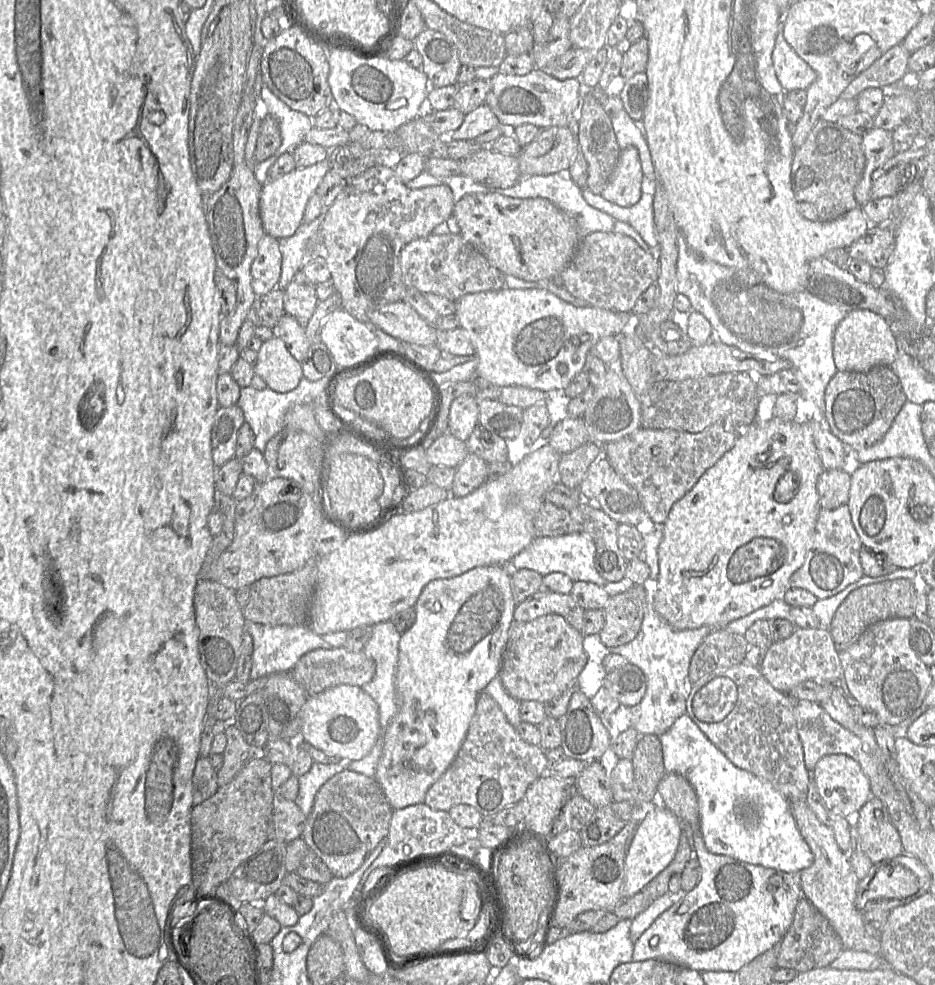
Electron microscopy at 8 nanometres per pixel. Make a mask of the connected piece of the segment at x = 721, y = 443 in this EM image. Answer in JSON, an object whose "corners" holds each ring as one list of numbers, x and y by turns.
{"corners":[[720,420,699,433,640,428,604,445,602,456,636,490,648,518,656,524,664,524,674,503,683,498,700,477,733,448,743,431,731,420]]}

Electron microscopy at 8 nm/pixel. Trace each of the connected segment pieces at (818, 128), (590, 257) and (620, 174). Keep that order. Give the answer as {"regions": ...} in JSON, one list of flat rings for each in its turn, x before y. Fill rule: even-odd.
{"regions":[[[819,120,803,145,795,150,791,166,791,185,797,202,815,206,818,221,831,221,858,208,854,191,865,168,863,137,836,122]],[[613,231,594,232,580,241,560,277,569,293,591,306,631,313,641,294,656,283,659,267,659,261,632,238]],[[629,146,621,150,618,164,601,195,616,205,631,207,642,196,643,181,639,152]]]}

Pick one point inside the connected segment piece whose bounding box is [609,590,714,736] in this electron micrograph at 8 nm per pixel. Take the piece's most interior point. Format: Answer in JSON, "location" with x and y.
{"location":[663,654]}

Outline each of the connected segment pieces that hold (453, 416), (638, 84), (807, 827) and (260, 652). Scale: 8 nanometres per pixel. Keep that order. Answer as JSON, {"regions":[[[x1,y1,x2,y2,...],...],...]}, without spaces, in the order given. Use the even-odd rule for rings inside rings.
{"regions":[[[474,395,454,399,448,416,448,433,466,442,479,424,479,401]],[[645,72,638,73,626,81,620,94,624,110,637,124,641,124,649,98,649,82]],[[806,801,790,803,796,825,814,856,813,864,797,875,803,898,828,919,844,949,881,956,880,937,866,932,864,914,856,908,859,880,847,854,839,848,833,831,817,818]],[[246,621,245,630,249,632,253,641,251,680,274,673,289,672,304,654,319,648,333,648,320,635,315,633,308,624,267,626]]]}

